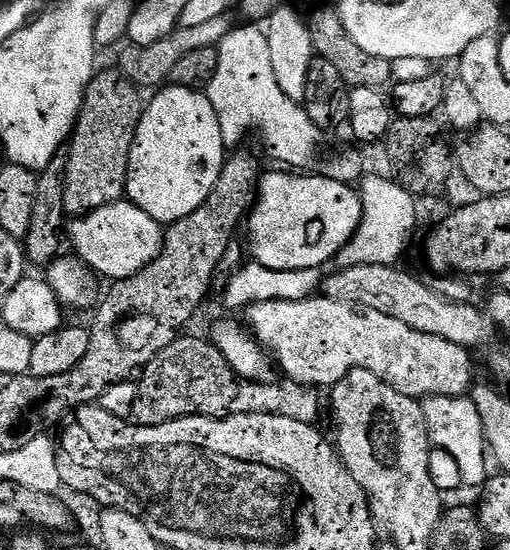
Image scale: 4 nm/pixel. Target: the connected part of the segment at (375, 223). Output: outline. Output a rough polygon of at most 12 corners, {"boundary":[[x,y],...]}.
{"boundary":[[390,176],[359,178],[363,218],[340,269],[398,266],[416,198]]}

